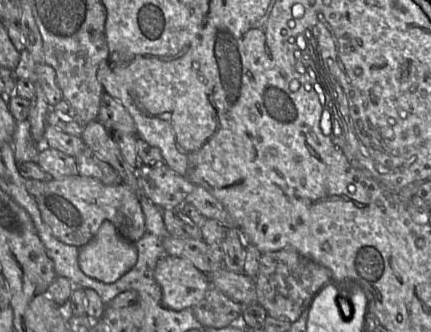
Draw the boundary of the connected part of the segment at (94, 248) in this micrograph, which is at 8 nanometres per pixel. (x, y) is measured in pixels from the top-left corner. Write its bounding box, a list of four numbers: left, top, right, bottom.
[78,221,137,283]

